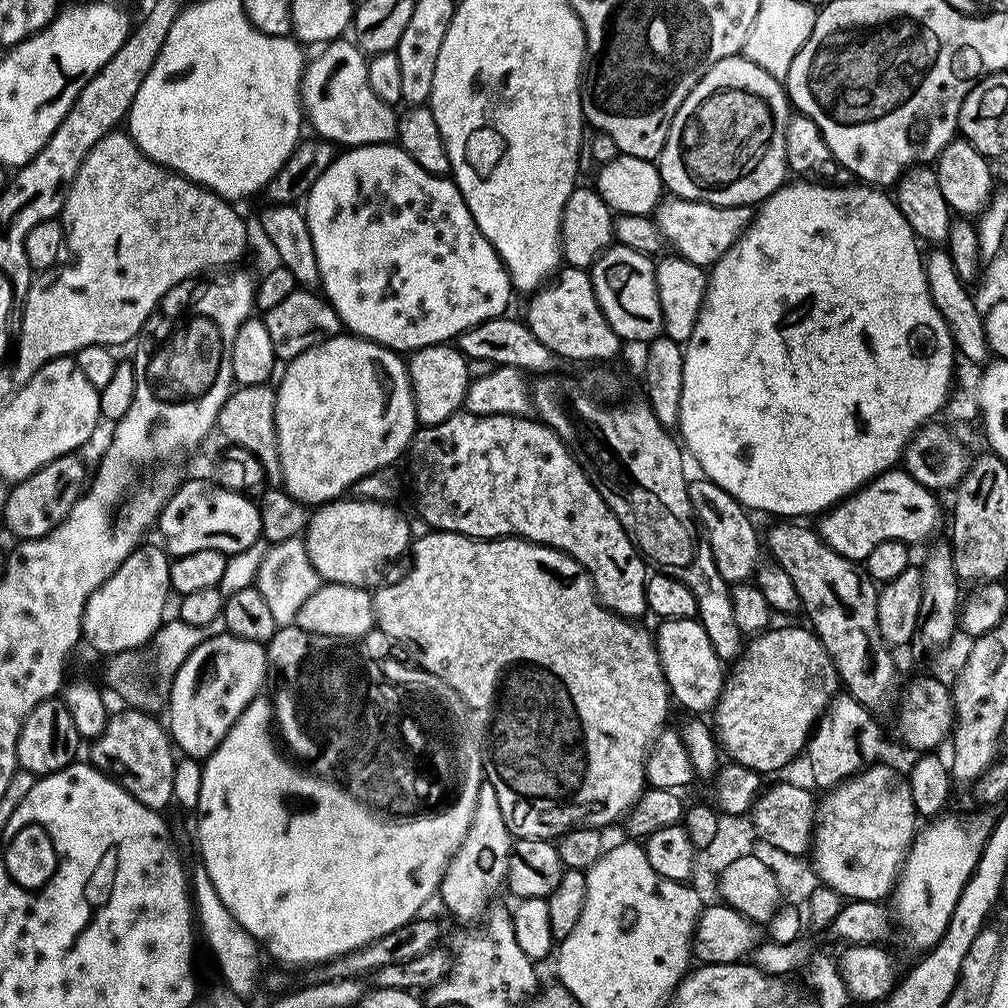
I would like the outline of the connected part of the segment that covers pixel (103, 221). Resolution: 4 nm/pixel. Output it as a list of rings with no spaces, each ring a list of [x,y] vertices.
[[[113,130],[108,133],[108,135],[101,138],[95,146],[90,150],[90,154],[86,154],[86,158],[82,162],[82,166],[78,170],[78,174],[74,178],[74,182],[70,186],[70,190],[68,191],[68,196],[64,200],[64,211],[62,213],[62,223],[64,226],[64,231],[66,233],[66,244],[70,249],[72,248],[72,252],[76,255],[76,261],[73,264],[68,264],[63,268],[63,266],[57,266],[55,268],[50,268],[46,272],[41,272],[39,275],[33,279],[32,285],[30,286],[30,290],[28,291],[27,296],[23,297],[22,304],[24,304],[24,317],[20,320],[20,341],[18,339],[14,344],[14,354],[16,350],[16,368],[20,371],[19,379],[21,381],[29,380],[30,377],[34,375],[43,366],[46,362],[50,362],[51,360],[56,360],[59,356],[67,356],[71,357],[78,350],[82,350],[86,346],[90,346],[91,344],[106,344],[109,346],[117,346],[116,344],[124,344],[127,340],[135,341],[137,337],[141,335],[142,329],[140,327],[143,326],[144,323],[148,320],[148,315],[151,314],[152,311],[155,310],[156,307],[160,304],[160,299],[163,298],[164,295],[167,294],[168,291],[171,290],[175,284],[180,284],[183,282],[187,276],[192,276],[195,272],[204,272],[207,268],[212,268],[215,264],[228,264],[224,266],[232,266],[235,260],[240,260],[244,256],[244,251],[248,248],[248,228],[244,225],[244,220],[239,216],[238,213],[235,212],[233,205],[229,203],[229,201],[225,200],[224,197],[218,195],[216,192],[209,192],[207,188],[200,187],[199,184],[195,184],[194,181],[188,180],[184,176],[180,176],[177,172],[171,172],[166,166],[162,166],[158,162],[154,162],[149,156],[146,154],[142,154],[142,150],[139,146],[134,143],[131,136],[128,135],[127,131],[124,130]]]

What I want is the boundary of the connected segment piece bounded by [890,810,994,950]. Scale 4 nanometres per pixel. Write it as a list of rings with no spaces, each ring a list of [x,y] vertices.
[[[980,810],[977,816],[969,820],[959,820],[956,816],[941,815],[917,831],[911,848],[896,878],[896,886],[890,893],[891,911],[895,923],[900,923],[904,936],[912,948],[927,950],[935,946],[942,936],[950,918],[954,914],[954,906],[958,906],[958,898],[962,898],[962,890],[976,869],[976,863],[994,823],[991,811]]]

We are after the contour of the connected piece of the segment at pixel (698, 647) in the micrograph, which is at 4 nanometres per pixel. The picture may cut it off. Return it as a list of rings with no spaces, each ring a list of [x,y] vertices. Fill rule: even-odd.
[[[699,619],[660,620],[658,626],[660,629],[655,629],[654,639],[671,699],[675,703],[677,700],[688,714],[711,713],[724,689],[725,661],[720,660],[714,646],[710,646],[710,638]]]

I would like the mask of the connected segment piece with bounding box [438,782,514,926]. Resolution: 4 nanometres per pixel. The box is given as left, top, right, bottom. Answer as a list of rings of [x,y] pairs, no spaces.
[[[481,784],[482,786],[479,785],[475,789],[478,800],[474,806],[473,817],[470,818],[458,850],[450,858],[438,889],[438,900],[441,900],[462,923],[468,924],[464,926],[472,926],[485,919],[496,891],[505,887],[508,879],[508,859],[514,851],[514,837],[506,826],[506,818],[502,818],[498,794],[494,794],[492,784]]]

